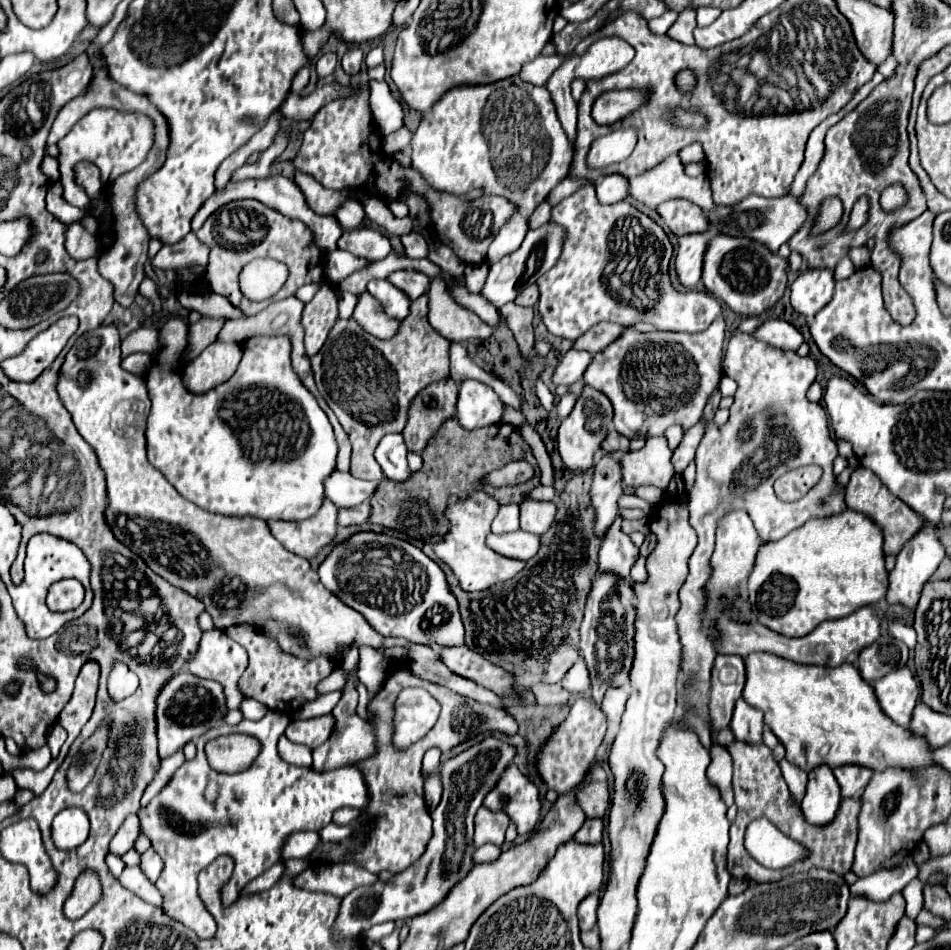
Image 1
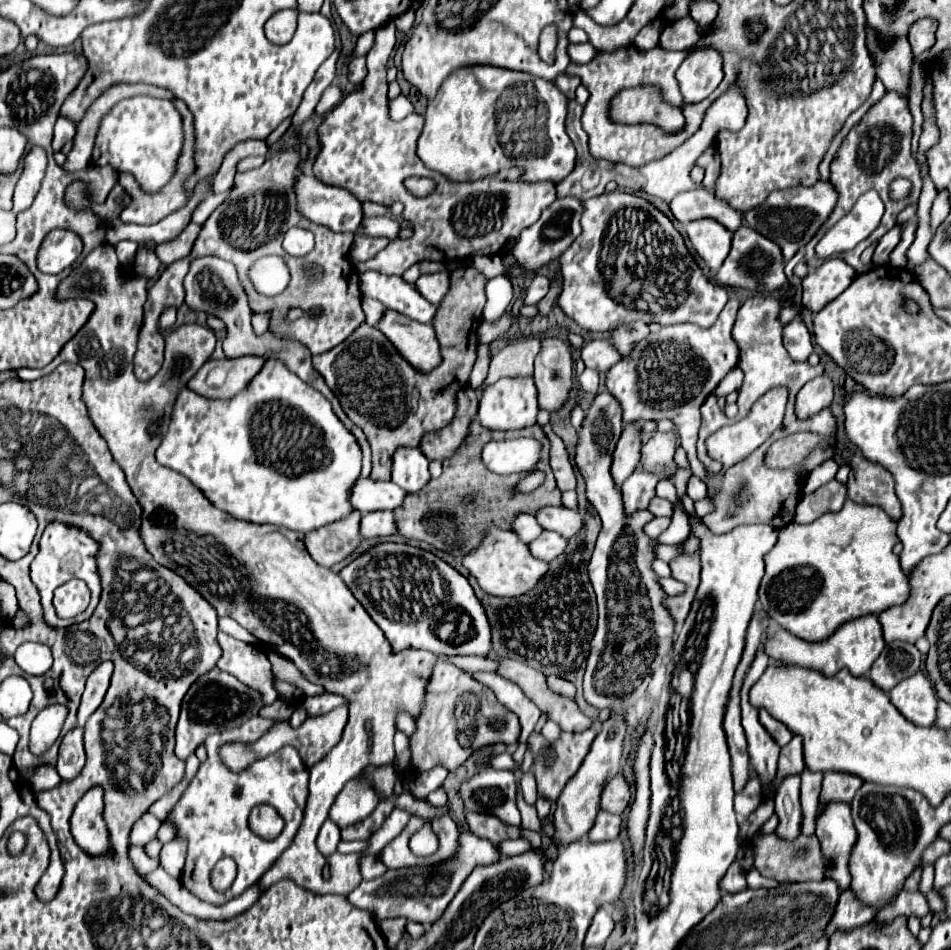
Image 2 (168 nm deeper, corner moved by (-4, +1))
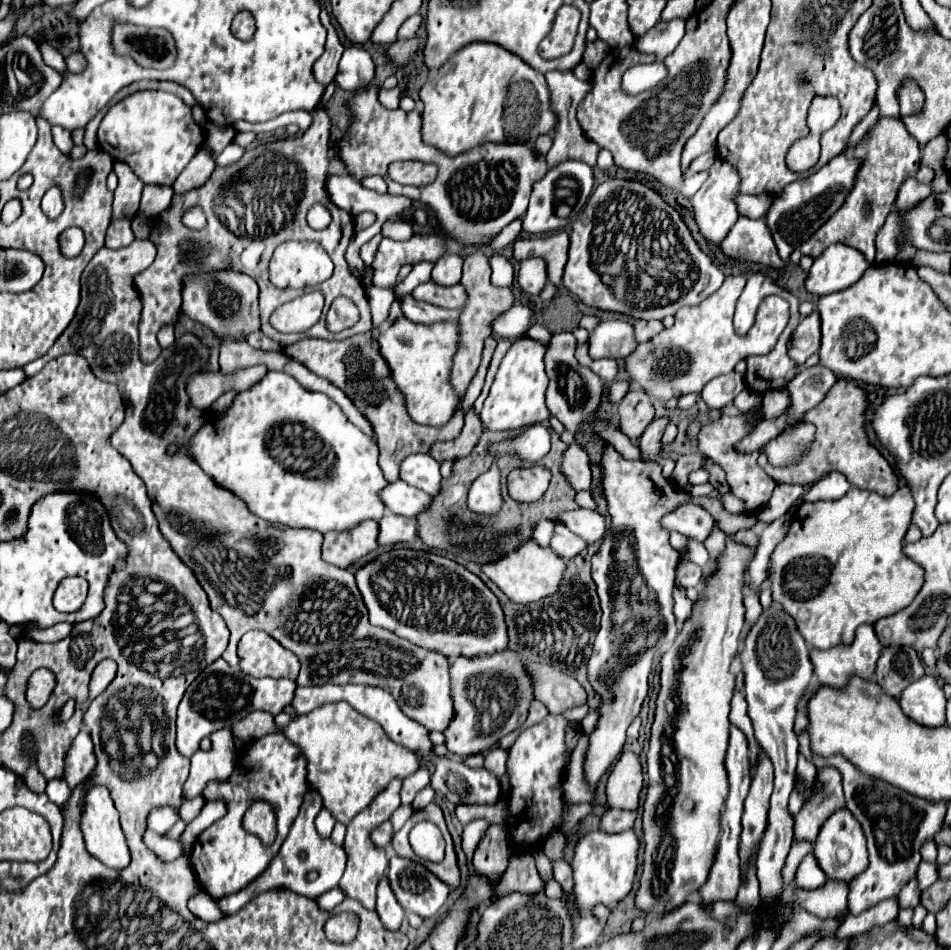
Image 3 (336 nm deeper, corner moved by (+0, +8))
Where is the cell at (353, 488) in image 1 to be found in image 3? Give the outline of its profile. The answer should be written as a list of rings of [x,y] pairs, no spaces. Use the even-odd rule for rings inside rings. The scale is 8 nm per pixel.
[[[402,480],[386,484],[380,490],[380,500],[394,514],[408,516],[408,518],[414,518],[416,514],[424,512],[426,506],[430,504],[430,496],[428,494],[424,494],[418,488],[412,488],[410,484],[406,484]]]

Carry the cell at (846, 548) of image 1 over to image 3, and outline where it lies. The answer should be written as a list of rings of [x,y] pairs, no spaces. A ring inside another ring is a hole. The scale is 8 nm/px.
[[[900,484],[892,498],[876,496],[876,492],[850,488],[838,500],[804,502],[792,516],[792,524],[784,540],[774,548],[768,566],[772,600],[790,614],[802,638],[818,650],[828,650],[838,644],[850,644],[854,630],[860,624],[876,620],[906,608],[924,582],[920,566],[902,554],[902,540],[912,518],[912,496],[908,486]]]

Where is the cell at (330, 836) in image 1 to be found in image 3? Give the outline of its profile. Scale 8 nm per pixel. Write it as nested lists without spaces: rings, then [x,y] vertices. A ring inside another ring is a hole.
[[[394,778],[386,790],[376,796],[376,800],[372,800],[372,804],[362,810],[350,824],[348,824],[348,830],[346,830],[346,842],[344,842],[344,850],[348,854],[348,864],[346,864],[346,872],[340,880],[340,888],[348,894],[348,898],[356,898],[360,900],[368,910],[374,908],[376,904],[376,886],[378,882],[382,880],[386,868],[388,868],[388,858],[386,858],[386,852],[384,848],[378,848],[370,842],[370,832],[380,826],[382,822],[386,822],[392,812],[400,806],[400,790],[402,790],[402,780],[400,778]]]

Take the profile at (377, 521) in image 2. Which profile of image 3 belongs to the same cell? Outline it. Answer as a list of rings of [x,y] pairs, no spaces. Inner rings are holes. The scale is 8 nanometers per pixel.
[[[384,514],[378,522],[378,544],[396,544],[416,538],[416,522],[414,518]]]

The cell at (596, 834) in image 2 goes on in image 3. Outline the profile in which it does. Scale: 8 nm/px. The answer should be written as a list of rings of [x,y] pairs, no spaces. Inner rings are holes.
[[[608,808],[604,816],[600,818],[600,830],[602,832],[624,832],[634,826],[634,820],[636,820],[636,812]]]

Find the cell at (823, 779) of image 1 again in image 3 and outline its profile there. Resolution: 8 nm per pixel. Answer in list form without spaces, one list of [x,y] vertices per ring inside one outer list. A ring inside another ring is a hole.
[[[840,808],[836,810],[826,822],[822,825],[818,838],[814,842],[814,856],[818,860],[820,868],[824,870],[824,874],[832,880],[844,880],[850,882],[856,874],[860,874],[864,870],[864,866],[868,866],[868,851],[866,847],[866,838],[860,826],[860,822],[856,822],[856,818],[852,816],[852,812],[848,808]],[[840,850],[848,850],[848,860],[840,860]]]

